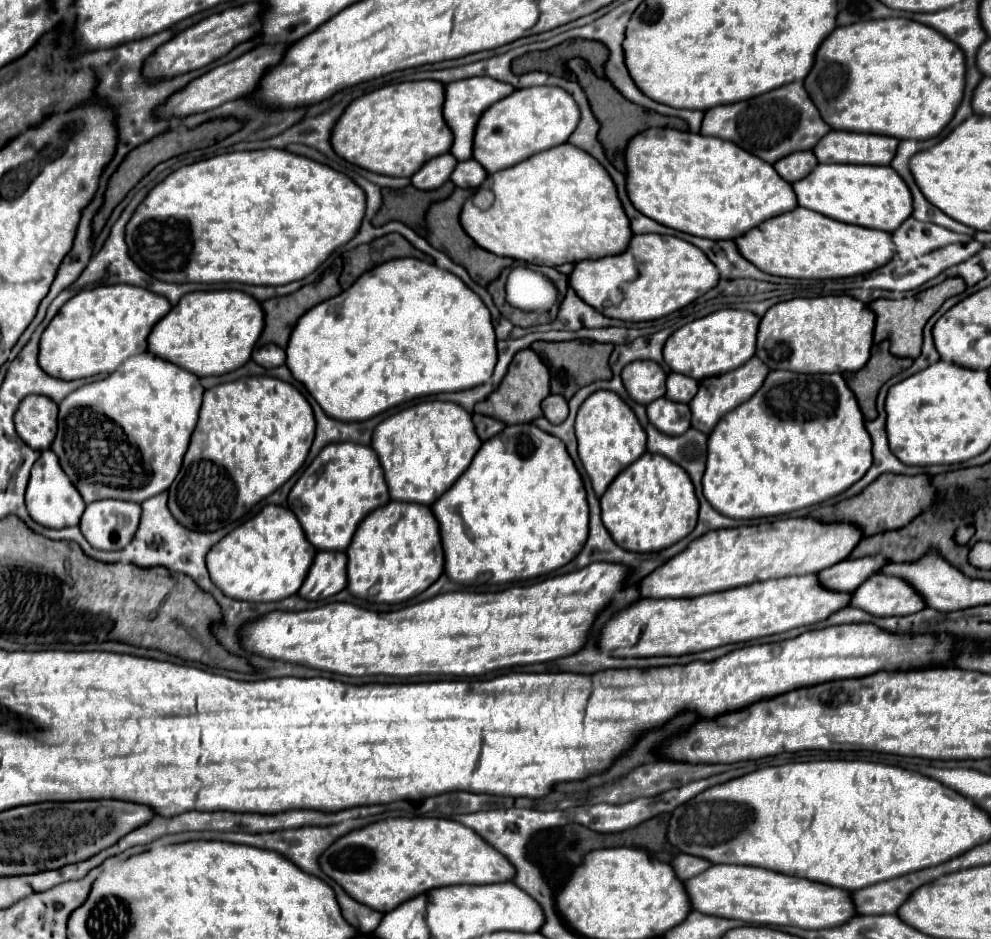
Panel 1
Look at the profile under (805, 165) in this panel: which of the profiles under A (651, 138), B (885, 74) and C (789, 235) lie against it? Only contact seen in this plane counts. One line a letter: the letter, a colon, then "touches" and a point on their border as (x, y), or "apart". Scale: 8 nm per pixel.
A: touches (781, 176)
B: apart
C: apart

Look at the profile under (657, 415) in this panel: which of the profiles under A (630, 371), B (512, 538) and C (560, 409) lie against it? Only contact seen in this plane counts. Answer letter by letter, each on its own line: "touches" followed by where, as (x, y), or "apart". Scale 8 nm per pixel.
A: touches (655, 400)
B: apart
C: apart

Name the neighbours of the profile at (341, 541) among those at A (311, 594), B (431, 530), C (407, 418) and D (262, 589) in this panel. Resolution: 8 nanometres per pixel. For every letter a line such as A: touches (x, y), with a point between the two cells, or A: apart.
A: touches (330, 550)
B: touches (362, 520)
C: touches (382, 471)
D: touches (301, 527)

